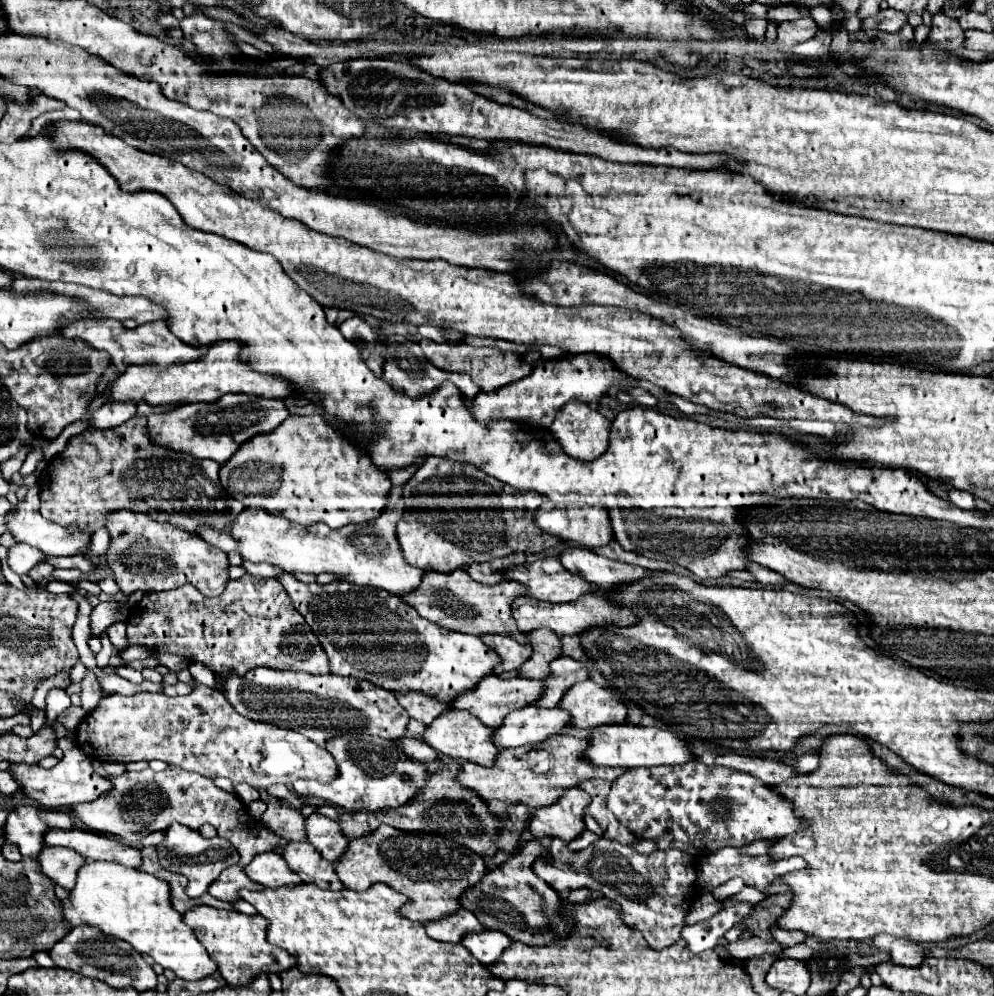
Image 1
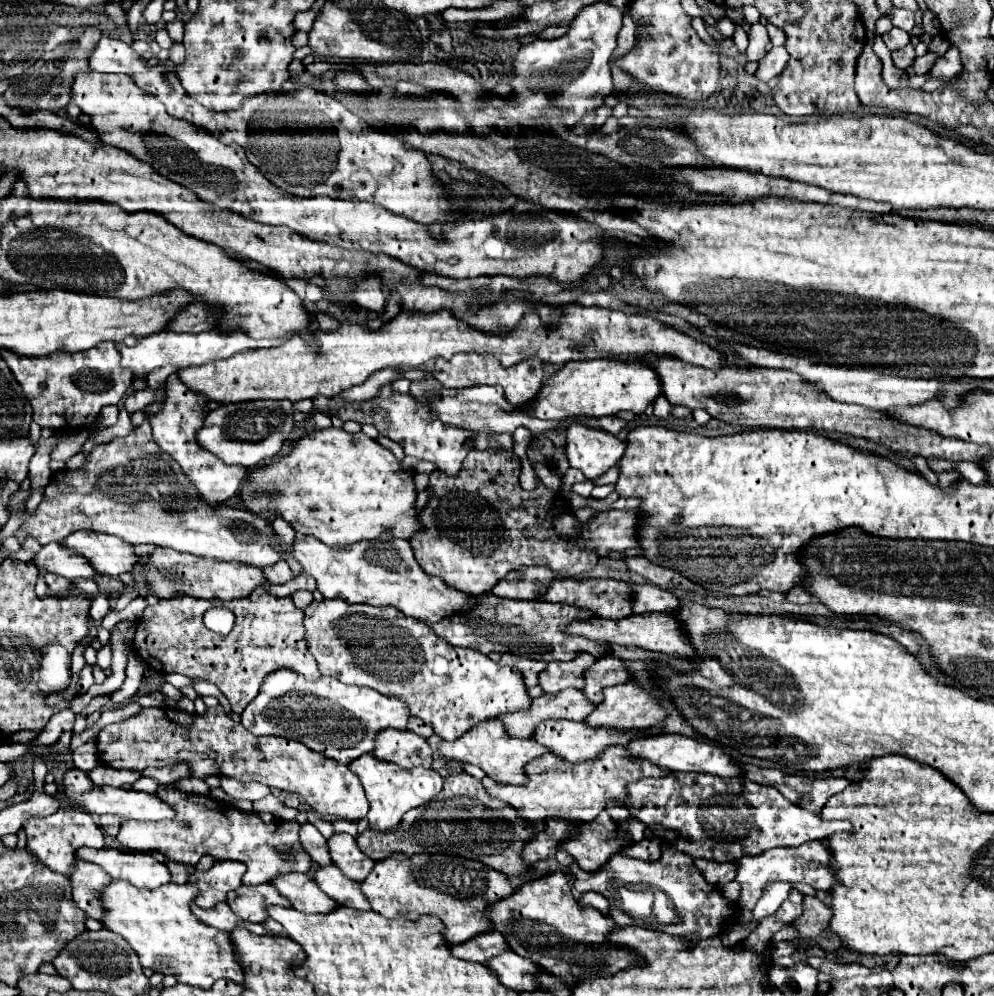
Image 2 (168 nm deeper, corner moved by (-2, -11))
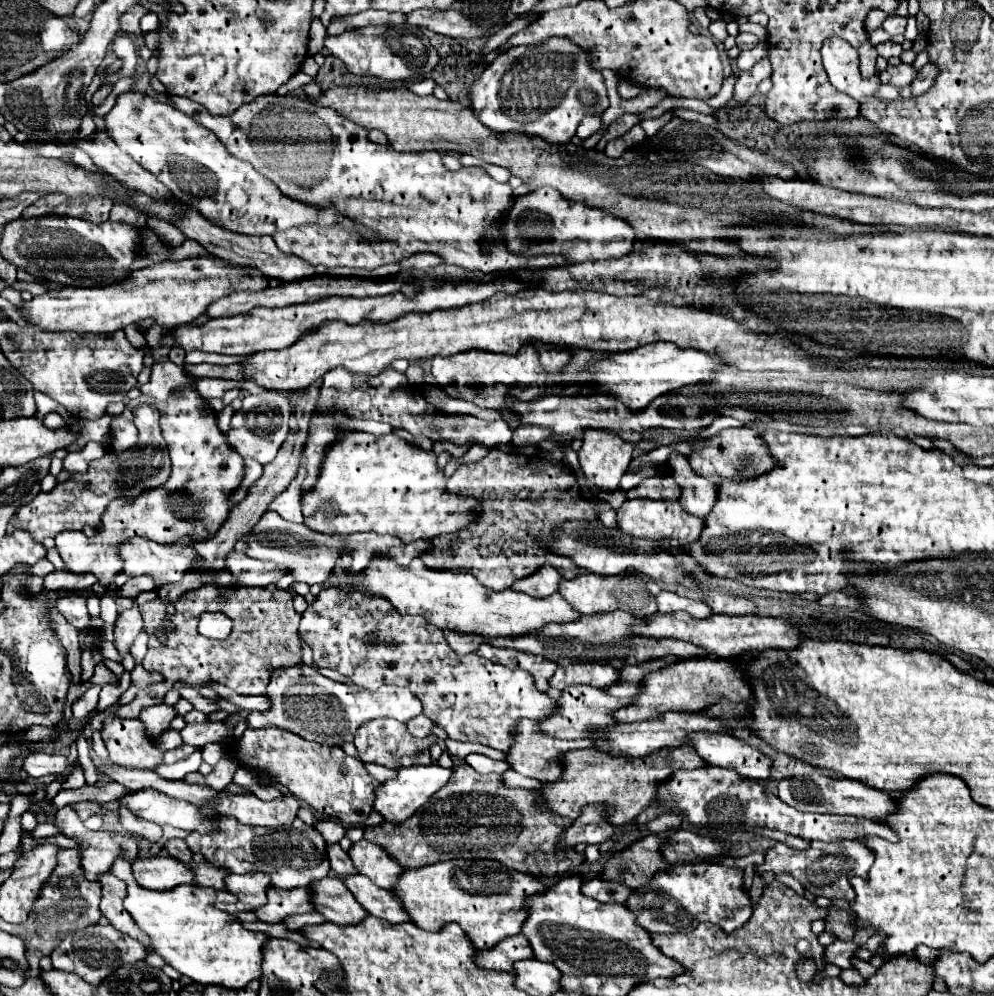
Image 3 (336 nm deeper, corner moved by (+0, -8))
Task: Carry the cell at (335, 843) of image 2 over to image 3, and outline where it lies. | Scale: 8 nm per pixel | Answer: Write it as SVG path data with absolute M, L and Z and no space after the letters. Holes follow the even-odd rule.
M362 839L360 843L354 843L354 847L350 849L350 857L358 873L370 877L372 883L388 891L396 889L394 875L402 875L406 871L394 857L386 853L384 847L370 843L366 839Z

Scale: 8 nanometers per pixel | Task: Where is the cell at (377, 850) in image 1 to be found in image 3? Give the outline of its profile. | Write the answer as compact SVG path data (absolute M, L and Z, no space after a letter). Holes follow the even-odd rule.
M452 859L452 861L440 861L436 865L426 865L426 867L420 867L420 869L408 869L398 879L398 885L396 885L394 893L398 893L404 907L408 909L408 915L412 917L412 921L420 929L436 933L448 923L458 923L468 933L468 937L472 937L472 943L478 949L492 949L500 941L520 933L520 929L522 929L522 925L528 917L526 899L530 895L544 893L544 891L546 891L546 887L534 875L508 869L508 867L500 865L500 861L492 861L492 859Z

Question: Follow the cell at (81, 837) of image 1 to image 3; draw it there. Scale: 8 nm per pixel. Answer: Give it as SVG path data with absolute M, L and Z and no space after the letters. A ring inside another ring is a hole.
M152 857L136 859L132 873L138 885L154 891L168 891L178 885L194 885L194 871L174 857Z

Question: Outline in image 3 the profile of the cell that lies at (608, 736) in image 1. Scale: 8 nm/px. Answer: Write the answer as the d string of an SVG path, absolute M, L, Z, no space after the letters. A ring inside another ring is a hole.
M692 733L690 743L710 765L732 769L740 777L752 781L770 779L772 757L764 755L760 749L748 745L738 737L732 737L728 733Z

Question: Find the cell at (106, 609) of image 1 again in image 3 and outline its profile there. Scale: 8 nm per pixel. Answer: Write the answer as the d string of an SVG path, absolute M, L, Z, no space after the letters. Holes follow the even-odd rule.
M98 648L85 649L81 655L82 675L81 681L87 682L93 676L96 665L102 660L103 656Z

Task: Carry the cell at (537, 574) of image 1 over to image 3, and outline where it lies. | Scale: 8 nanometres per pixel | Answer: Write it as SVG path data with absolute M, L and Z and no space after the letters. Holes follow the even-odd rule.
M592 573L578 575L576 579L562 579L560 595L582 615L610 613L610 611L628 611L634 617L648 617L658 611L656 597L646 589L646 583L640 577L620 575L620 577L592 577Z

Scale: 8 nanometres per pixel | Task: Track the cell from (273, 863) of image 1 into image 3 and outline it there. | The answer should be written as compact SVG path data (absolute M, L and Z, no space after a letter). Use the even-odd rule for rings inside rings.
M326 877L312 885L316 889L316 901L320 901L318 913L336 925L358 925L368 917L368 911L354 899L342 879Z

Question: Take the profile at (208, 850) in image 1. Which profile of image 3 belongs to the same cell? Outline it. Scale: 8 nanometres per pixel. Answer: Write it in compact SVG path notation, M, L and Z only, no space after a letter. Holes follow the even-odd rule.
M246 873L246 875L230 875L226 879L226 887L230 893L238 897L238 903L220 905L220 909L234 915L242 911L254 911L266 905L266 891L272 887L272 883L266 873Z

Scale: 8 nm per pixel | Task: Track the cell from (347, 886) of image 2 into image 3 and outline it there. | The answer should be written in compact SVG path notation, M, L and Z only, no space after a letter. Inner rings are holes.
M346 875L344 883L348 883L348 889L352 889L352 895L364 909L368 909L370 915L386 919L390 923L408 923L412 921L404 909L404 905L396 899L392 891L380 889L364 875Z

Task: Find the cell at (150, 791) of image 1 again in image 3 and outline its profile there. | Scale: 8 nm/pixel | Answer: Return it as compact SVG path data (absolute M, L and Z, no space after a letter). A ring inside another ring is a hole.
M218 817L220 831L208 837L192 839L192 851L200 851L206 861L226 867L232 873L252 873L262 871L272 877L272 885L280 889L306 887L330 873L330 861L326 855L326 841L322 835L308 827L304 821L296 819L292 825L280 827L254 827L242 825L234 817Z

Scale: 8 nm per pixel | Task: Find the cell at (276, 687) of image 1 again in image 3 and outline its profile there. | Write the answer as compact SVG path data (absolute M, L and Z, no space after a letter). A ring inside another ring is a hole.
M308 665L278 669L268 685L268 697L272 699L272 709L266 713L250 713L248 725L260 729L262 725L276 725L288 729L310 741L324 741L338 745L340 741L352 741L354 731L370 719L392 717L396 721L408 723L422 713L422 703L404 687L384 687L378 691L358 689L356 685L346 685L332 681Z

